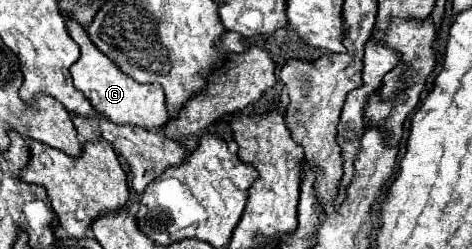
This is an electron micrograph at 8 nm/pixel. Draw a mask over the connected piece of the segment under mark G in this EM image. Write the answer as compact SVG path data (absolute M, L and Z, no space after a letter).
M67 19L67 29L69 29L69 35L73 37L73 41L81 47L81 57L71 67L73 85L91 101L91 105L97 113L105 115L109 121L113 121L117 125L127 123L127 125L133 125L133 127L145 129L145 131L161 131L171 121L163 87L139 85L137 81L131 81L131 77L127 77L125 73L119 73L119 69L115 69L115 65L111 65L111 61L107 61L107 57L103 57L103 53L99 53L95 49L91 39L87 37L87 31L79 23Z

